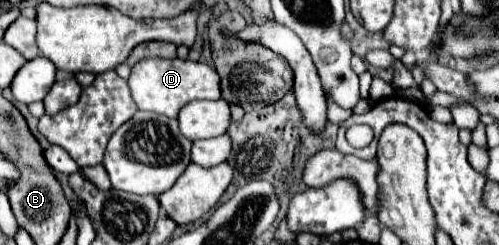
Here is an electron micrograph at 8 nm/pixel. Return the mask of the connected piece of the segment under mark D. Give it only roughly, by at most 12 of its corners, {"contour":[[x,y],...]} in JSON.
{"contour":[[143,59],[129,75],[141,111],[177,117],[219,99],[219,75],[189,59]]}

